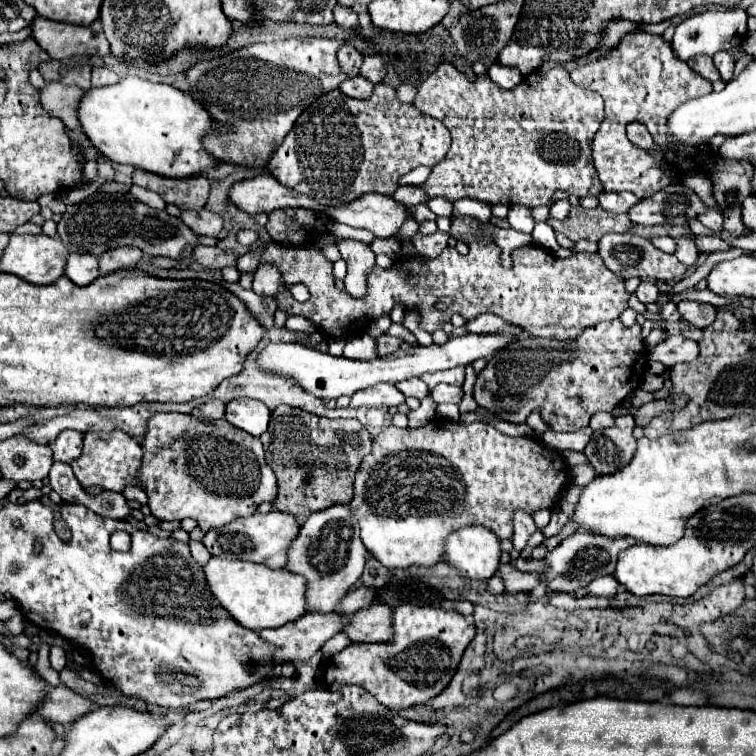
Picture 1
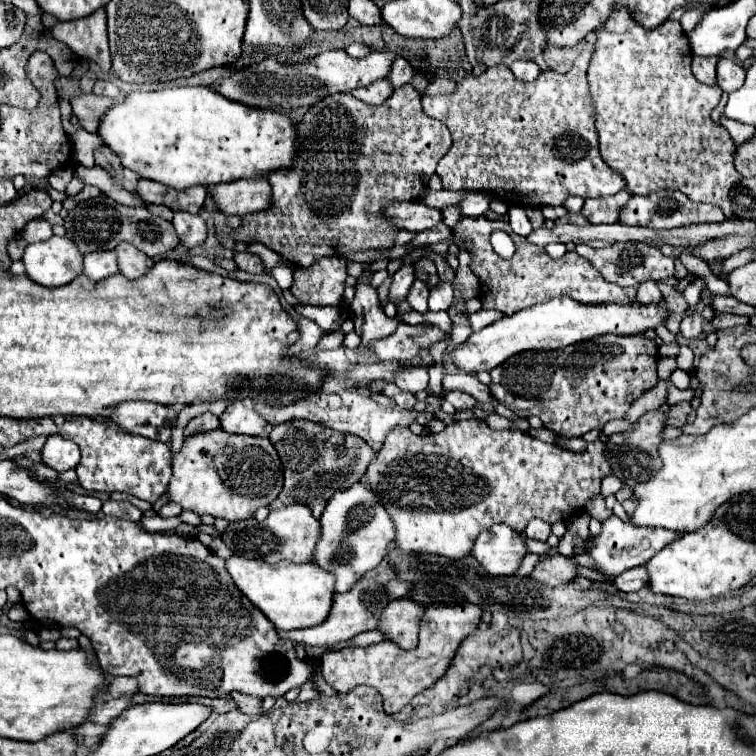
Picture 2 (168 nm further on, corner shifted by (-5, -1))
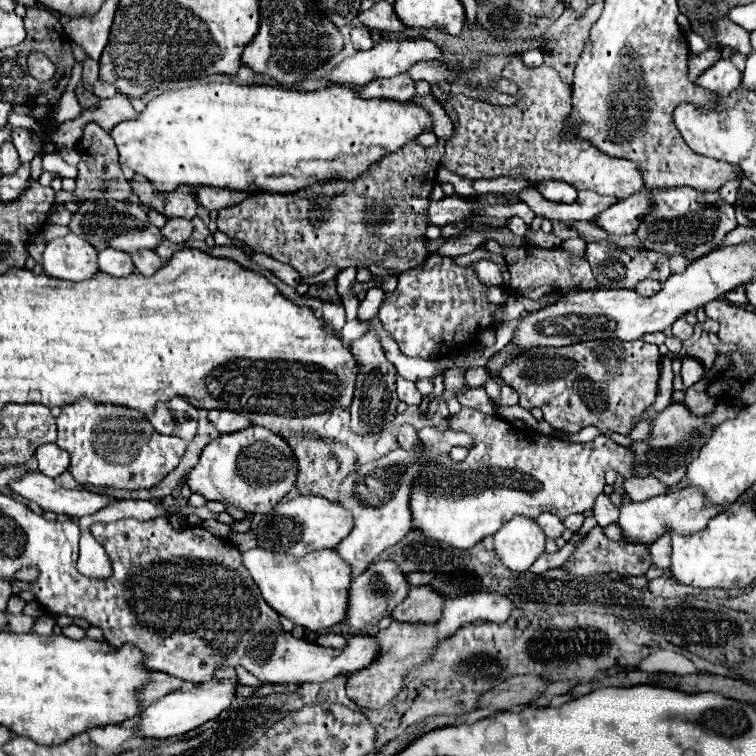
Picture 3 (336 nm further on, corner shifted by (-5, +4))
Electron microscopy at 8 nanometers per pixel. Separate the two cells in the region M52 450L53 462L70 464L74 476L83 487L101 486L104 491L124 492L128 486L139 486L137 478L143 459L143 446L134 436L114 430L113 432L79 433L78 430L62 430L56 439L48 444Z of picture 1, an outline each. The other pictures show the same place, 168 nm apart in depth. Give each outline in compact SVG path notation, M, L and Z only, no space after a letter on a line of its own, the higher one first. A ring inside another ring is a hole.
M62 430L56 439L48 444L52 450L53 462L72 463L82 454L83 448L83 433L78 430Z
M114 430L113 432L83 433L82 454L70 463L73 474L83 487L101 486L104 491L124 492L128 486L139 486L137 478L143 459L143 446L134 436Z

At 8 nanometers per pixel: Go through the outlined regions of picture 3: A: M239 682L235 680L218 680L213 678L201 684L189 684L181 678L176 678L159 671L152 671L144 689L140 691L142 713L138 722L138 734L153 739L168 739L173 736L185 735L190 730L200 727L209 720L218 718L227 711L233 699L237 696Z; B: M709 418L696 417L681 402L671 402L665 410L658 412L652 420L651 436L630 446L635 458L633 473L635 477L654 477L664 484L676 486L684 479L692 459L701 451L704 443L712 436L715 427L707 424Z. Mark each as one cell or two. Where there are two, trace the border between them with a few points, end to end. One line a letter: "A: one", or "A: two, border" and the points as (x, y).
A: two, border (187, 685), (166, 693), (143, 708)
B: one

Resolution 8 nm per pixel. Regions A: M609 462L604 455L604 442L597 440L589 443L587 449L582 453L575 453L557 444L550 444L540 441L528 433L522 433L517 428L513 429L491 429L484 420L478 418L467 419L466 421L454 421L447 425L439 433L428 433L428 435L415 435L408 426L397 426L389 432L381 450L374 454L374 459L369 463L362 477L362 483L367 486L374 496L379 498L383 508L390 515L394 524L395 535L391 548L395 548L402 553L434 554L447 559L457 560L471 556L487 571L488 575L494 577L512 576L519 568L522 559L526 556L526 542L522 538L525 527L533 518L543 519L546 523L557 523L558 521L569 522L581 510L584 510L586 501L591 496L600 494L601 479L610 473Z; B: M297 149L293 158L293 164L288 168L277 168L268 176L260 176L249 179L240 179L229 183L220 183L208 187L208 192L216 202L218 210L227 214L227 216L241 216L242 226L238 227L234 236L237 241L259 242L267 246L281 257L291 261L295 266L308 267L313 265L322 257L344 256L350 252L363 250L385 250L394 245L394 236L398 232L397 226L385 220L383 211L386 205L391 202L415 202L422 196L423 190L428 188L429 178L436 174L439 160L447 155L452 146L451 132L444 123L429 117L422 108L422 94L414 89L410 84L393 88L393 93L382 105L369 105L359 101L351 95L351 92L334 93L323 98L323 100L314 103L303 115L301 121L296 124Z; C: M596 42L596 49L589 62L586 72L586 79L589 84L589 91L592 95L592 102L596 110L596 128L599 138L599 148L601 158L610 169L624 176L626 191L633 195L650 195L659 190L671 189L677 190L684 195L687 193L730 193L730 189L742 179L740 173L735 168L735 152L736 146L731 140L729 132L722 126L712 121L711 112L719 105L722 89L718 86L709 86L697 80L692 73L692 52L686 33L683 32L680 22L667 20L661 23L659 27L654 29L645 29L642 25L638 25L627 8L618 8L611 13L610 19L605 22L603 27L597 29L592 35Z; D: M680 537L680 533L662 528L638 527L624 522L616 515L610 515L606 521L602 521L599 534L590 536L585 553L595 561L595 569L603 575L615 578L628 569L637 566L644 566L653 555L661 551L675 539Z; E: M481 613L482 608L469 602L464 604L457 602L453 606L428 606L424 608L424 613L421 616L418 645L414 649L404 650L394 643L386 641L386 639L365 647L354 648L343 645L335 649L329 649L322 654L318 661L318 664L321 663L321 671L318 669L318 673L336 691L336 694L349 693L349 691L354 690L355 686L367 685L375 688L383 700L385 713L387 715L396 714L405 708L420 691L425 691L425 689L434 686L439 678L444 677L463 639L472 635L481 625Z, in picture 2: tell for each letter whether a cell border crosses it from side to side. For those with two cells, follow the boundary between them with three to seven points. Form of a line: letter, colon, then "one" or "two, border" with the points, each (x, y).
A: two, border (522, 535), (506, 524), (491, 524), (476, 537), (471, 545), (470, 553)
B: two, border (268, 176), (267, 180), (271, 189), (270, 205), (264, 210), (249, 212), (241, 217)
C: one
D: one
E: one

